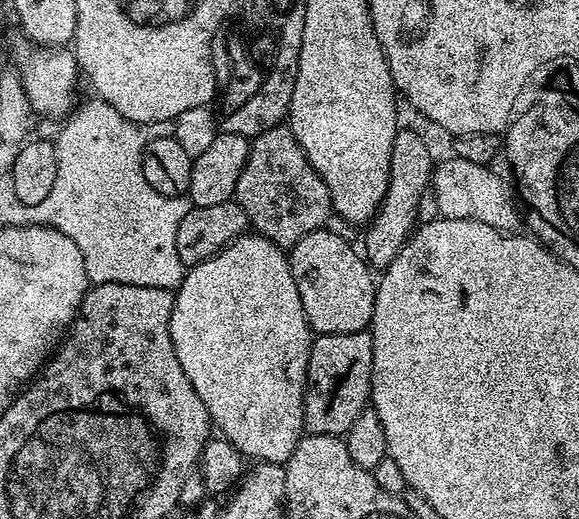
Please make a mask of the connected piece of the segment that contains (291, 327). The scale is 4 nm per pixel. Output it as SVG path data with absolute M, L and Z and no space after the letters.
M245 232L235 238L224 250L210 256L205 262L199 262L185 273L182 284L175 291L176 303L170 316L170 336L174 344L174 352L178 356L178 364L182 364L182 372L186 372L186 380L194 384L194 392L206 404L212 425L245 459L256 462L287 462L294 448L300 443L304 429L304 388L308 384L308 361L312 351L314 332L308 326L306 312L302 312L302 296L298 296L298 284L294 284L292 263L289 255L277 247L270 239L257 232Z

